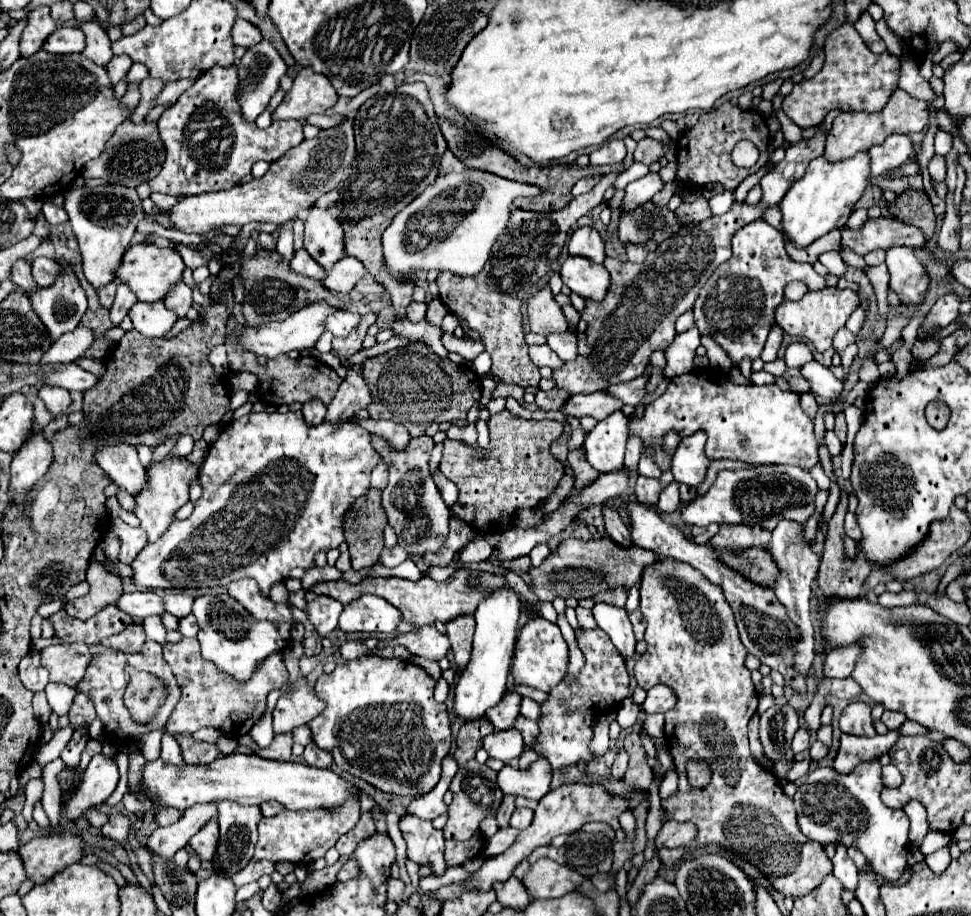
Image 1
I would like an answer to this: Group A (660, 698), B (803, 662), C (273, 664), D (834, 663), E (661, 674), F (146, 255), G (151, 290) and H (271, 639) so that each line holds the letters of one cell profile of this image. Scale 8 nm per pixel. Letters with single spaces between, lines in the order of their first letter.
A
B
C
D
E
F G
H

